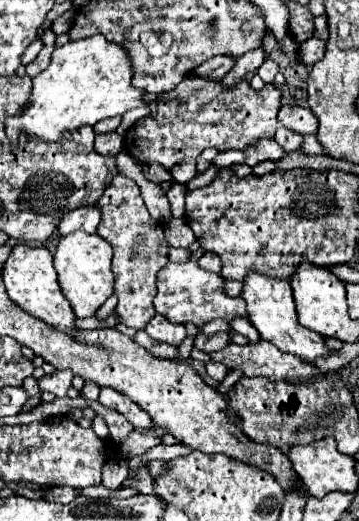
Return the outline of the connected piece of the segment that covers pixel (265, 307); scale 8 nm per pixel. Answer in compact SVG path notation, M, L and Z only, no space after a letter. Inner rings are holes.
M250 270L242 282L242 294L240 298L246 302L246 312L248 312L248 320L252 322L252 326L260 332L262 340L272 342L278 350L296 354L302 360L316 360L320 356L330 354L330 350L324 344L324 338L314 334L312 330L306 330L296 316L296 308L294 308L294 298L292 298L292 286L290 280L278 280L278 278L270 278L266 274L260 274L256 270Z

